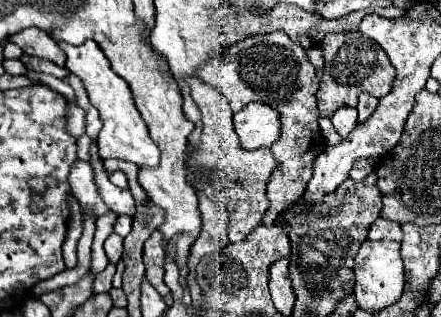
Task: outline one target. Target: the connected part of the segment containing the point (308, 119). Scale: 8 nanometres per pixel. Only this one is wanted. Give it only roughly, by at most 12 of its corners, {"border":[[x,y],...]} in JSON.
{"border":[[284,32],[250,36],[198,76],[234,114],[278,110],[272,224],[324,148],[318,72]]}

